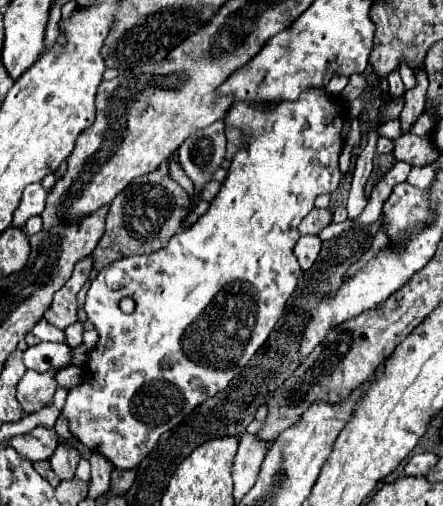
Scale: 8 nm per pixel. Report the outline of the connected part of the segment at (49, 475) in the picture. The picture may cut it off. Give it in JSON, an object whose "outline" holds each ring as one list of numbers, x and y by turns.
{"outline":[[49,460,37,461,33,463,33,467,51,484,52,487,56,488,61,482,61,480,56,477,55,473,53,473,52,469,50,468]]}

